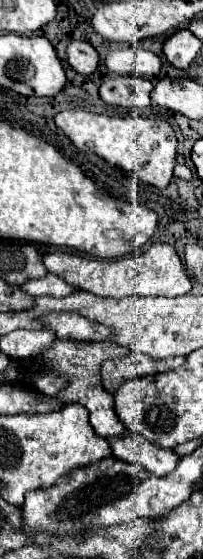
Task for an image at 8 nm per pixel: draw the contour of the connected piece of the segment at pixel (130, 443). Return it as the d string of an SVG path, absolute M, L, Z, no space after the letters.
M125 432L121 438L107 438L111 452L115 458L135 462L145 466L151 474L165 476L177 466L177 454L167 448L159 448L147 438L141 438L141 434L129 434Z

